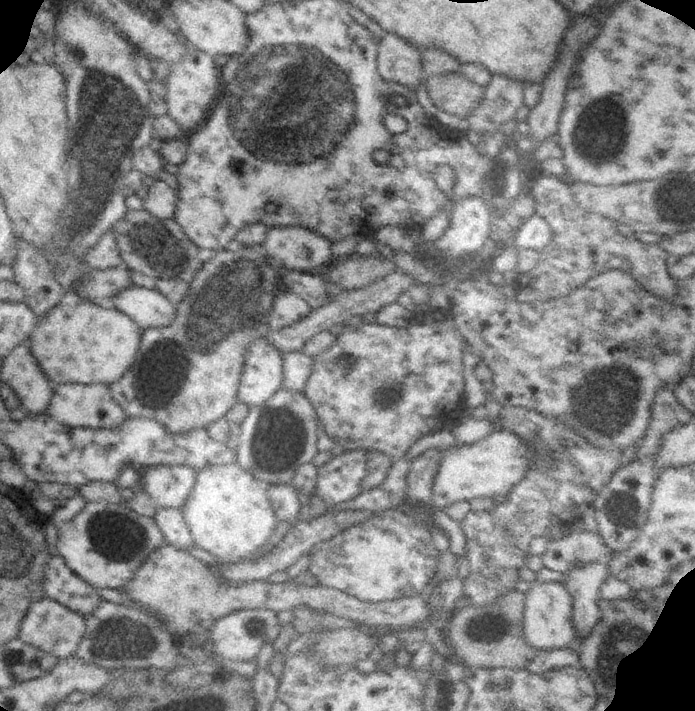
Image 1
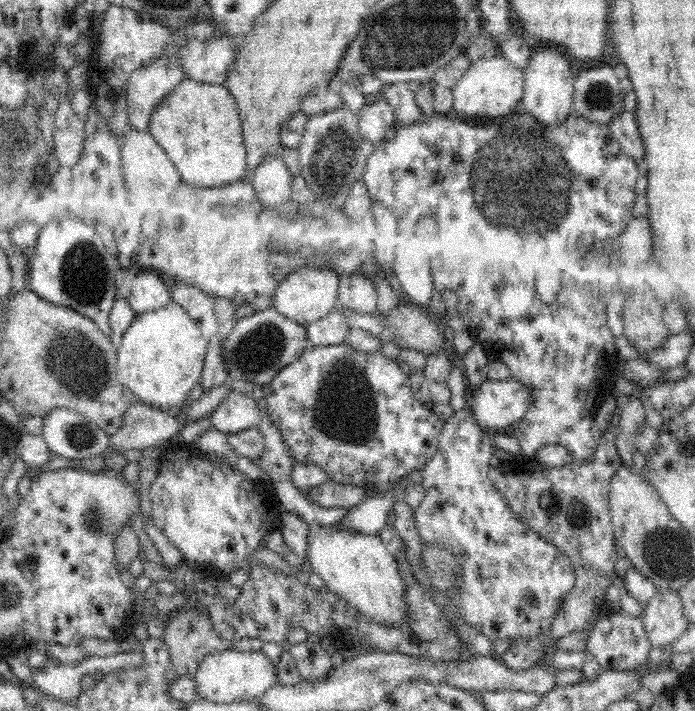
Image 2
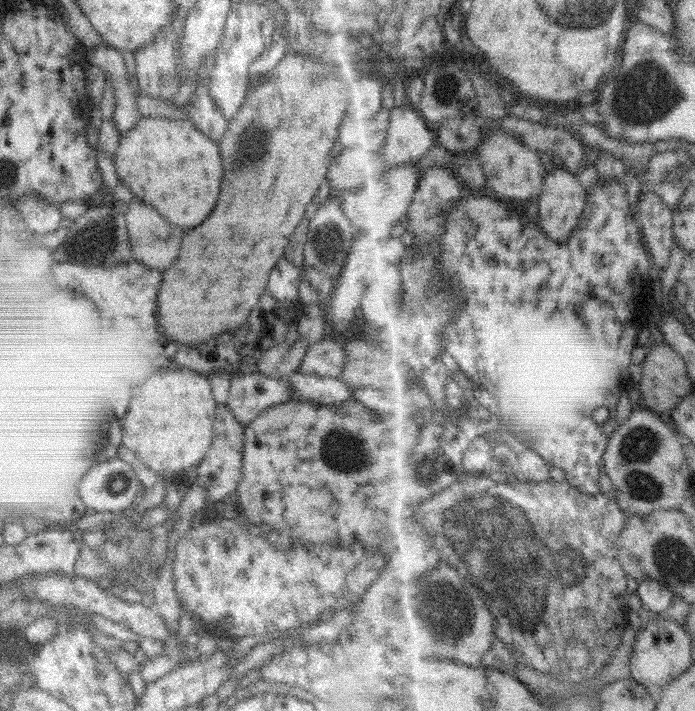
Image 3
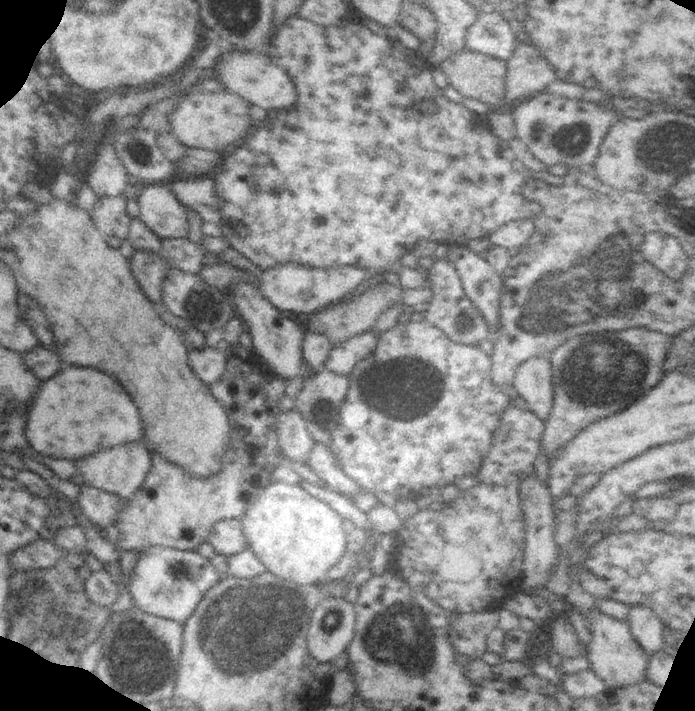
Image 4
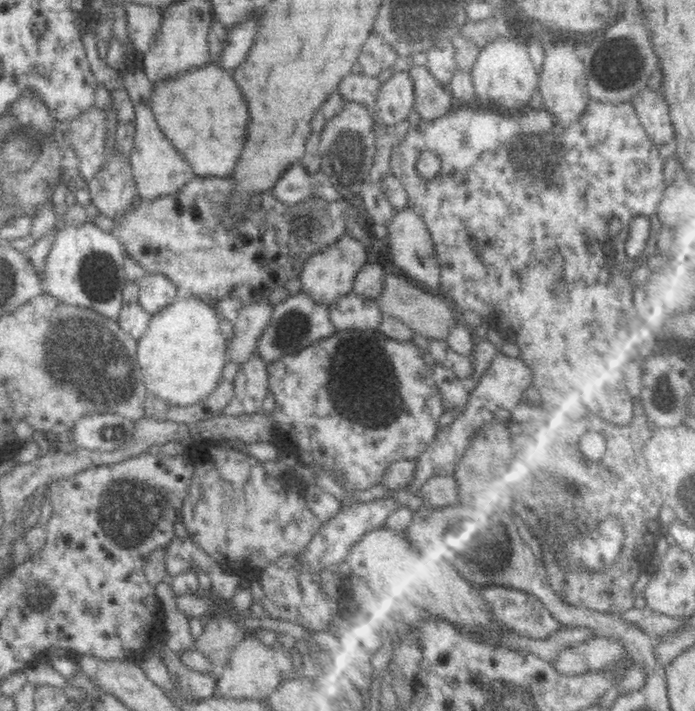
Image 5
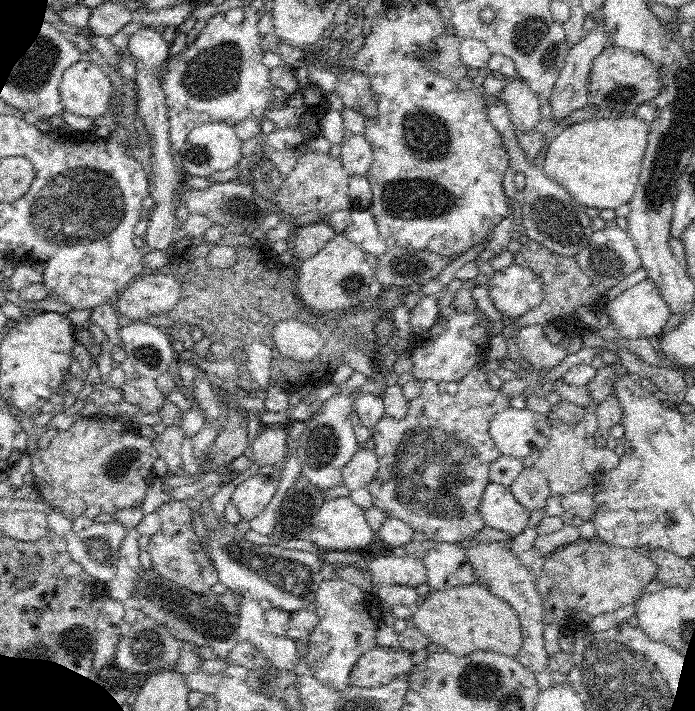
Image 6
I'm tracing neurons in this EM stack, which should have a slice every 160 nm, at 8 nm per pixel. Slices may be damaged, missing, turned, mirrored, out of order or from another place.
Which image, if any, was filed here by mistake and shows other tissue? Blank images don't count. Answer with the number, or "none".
6

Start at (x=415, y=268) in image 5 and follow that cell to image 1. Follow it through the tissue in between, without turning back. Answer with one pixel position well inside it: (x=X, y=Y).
(x=301, y=248)

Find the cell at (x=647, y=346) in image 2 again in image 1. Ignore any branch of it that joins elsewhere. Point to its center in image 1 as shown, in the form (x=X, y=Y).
(x=451, y=92)

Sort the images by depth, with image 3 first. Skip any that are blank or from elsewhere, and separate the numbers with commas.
3, 4, 5, 2, 1

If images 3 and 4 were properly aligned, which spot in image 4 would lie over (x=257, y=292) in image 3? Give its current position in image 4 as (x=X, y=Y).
(x=230, y=402)

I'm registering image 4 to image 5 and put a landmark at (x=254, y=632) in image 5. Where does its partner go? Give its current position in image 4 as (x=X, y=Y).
(x=562, y=599)

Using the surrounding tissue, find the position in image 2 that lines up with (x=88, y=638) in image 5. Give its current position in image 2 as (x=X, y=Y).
(x=56, y=648)

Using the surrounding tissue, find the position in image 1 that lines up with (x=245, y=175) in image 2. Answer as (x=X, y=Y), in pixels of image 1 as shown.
(x=144, y=338)

